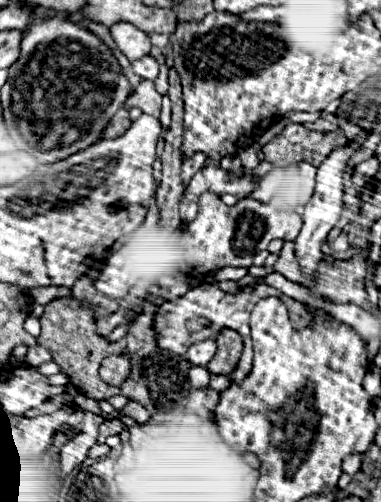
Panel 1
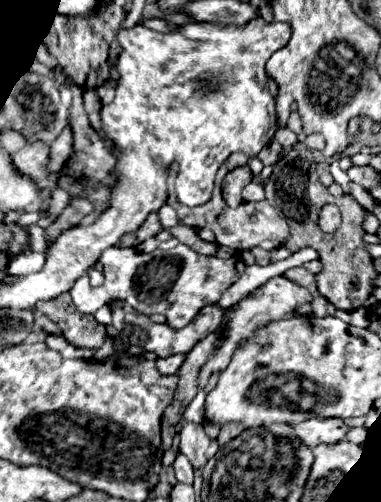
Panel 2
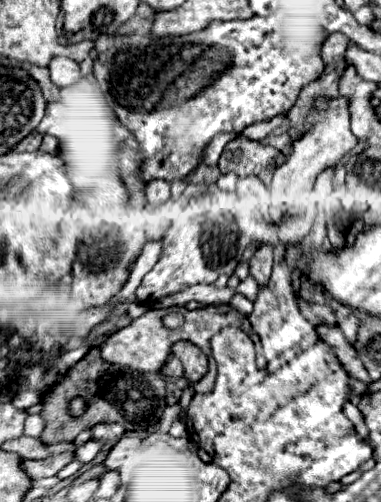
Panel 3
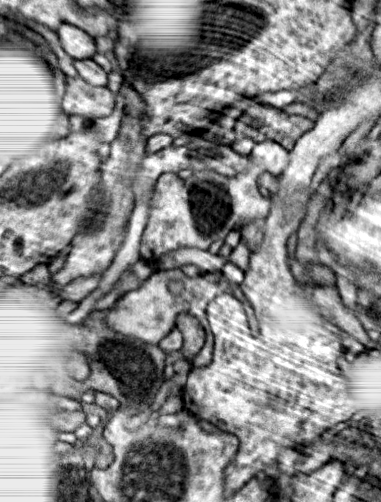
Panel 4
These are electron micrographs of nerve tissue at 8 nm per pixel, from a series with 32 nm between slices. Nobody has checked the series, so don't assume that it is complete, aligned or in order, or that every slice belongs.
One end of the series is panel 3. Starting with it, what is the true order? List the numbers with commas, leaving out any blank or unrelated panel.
3, 4, 2, 1

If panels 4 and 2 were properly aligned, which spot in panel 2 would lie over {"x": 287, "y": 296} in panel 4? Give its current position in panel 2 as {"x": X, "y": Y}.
{"x": 127, "y": 178}

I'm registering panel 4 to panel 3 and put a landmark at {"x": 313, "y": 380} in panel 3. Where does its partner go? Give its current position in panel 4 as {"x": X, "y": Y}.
{"x": 310, "y": 342}

